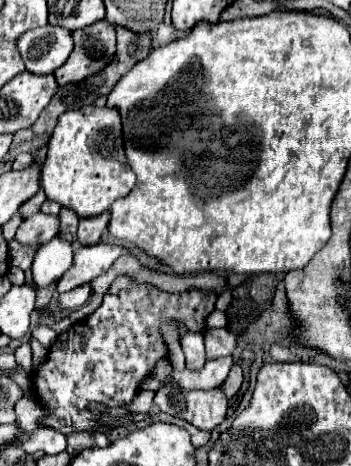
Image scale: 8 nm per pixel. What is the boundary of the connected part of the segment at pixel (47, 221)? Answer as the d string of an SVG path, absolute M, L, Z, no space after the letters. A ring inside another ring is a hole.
M38 212L20 224L16 232L16 240L22 246L34 246L52 240L56 234L58 234L58 216L48 216Z

